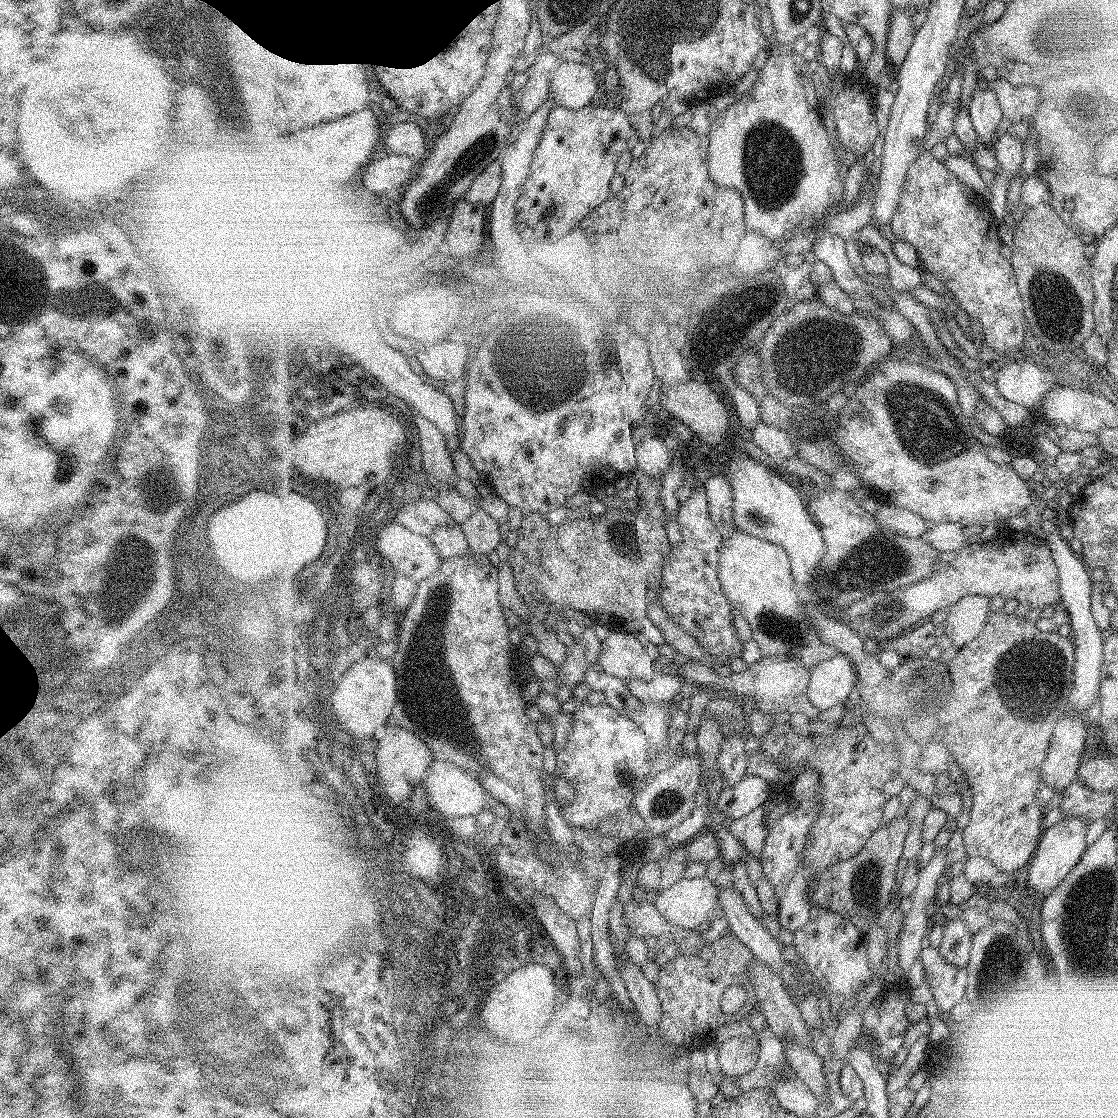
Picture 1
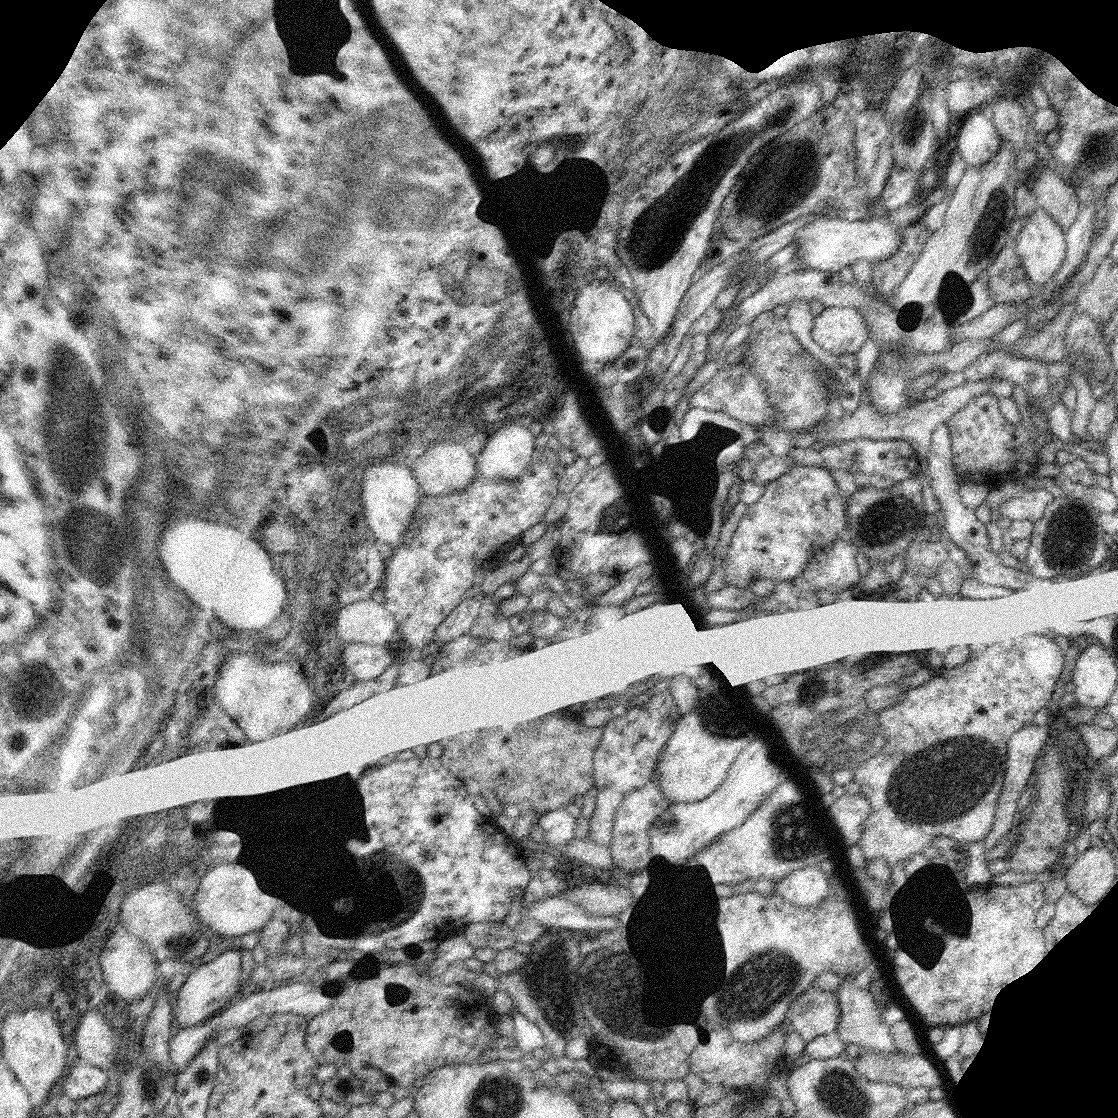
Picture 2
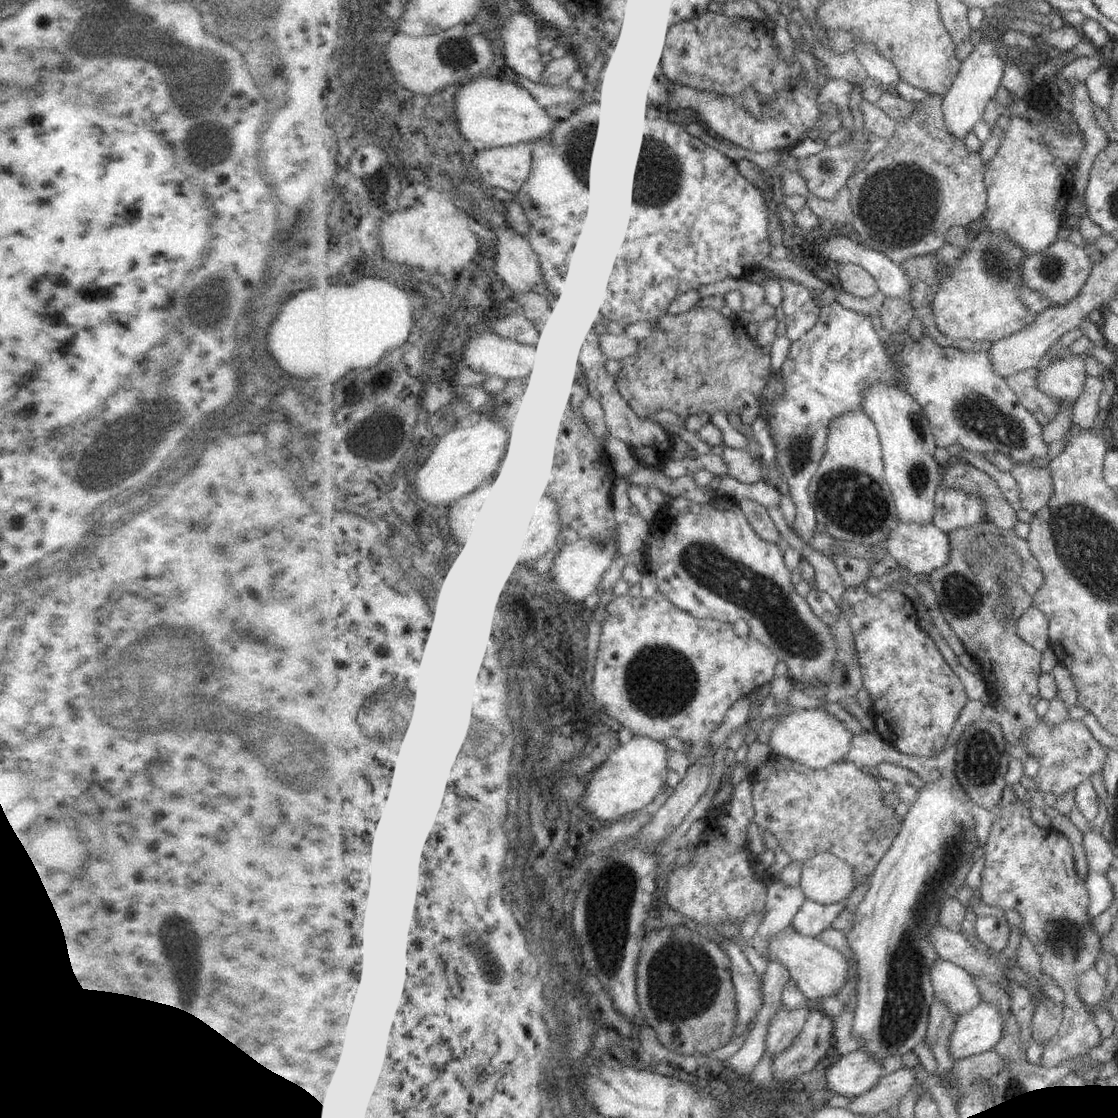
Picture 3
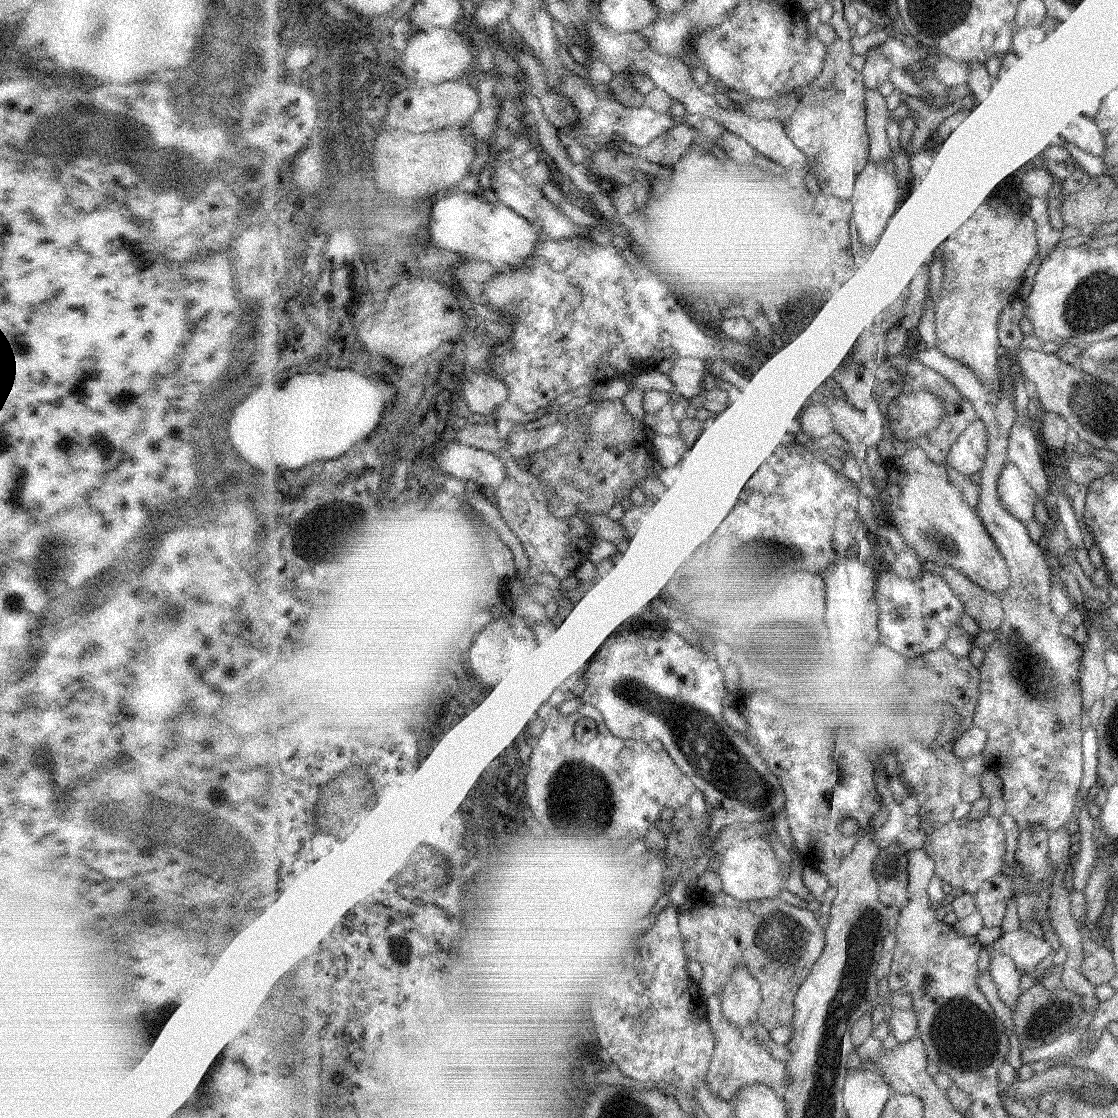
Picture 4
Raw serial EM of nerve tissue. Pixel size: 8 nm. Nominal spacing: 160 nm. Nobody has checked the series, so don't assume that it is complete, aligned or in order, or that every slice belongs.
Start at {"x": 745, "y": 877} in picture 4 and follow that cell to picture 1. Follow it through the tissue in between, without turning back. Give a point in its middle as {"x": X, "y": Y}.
{"x": 689, "y": 904}

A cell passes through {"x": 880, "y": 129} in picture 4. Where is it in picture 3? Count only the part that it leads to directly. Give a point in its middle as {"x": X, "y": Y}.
{"x": 954, "y": 13}

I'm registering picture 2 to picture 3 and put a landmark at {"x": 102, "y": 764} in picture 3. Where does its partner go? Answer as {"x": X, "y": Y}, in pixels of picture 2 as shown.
{"x": 222, "y": 99}

